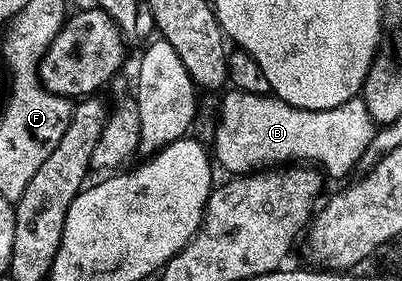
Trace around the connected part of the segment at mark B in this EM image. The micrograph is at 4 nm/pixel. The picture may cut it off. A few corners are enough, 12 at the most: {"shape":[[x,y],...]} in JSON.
{"shape":[[233,88],[213,129],[229,175],[294,157],[353,173],[376,123]]}

